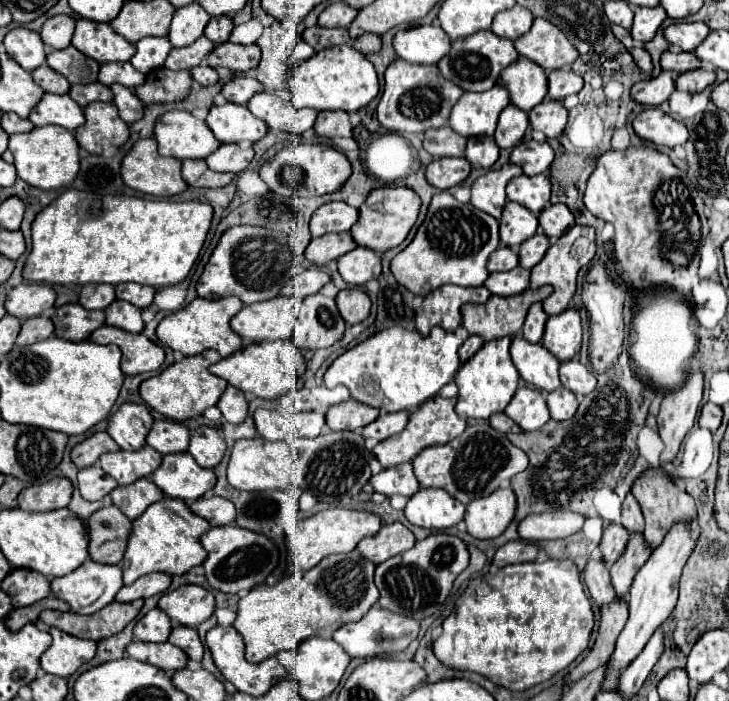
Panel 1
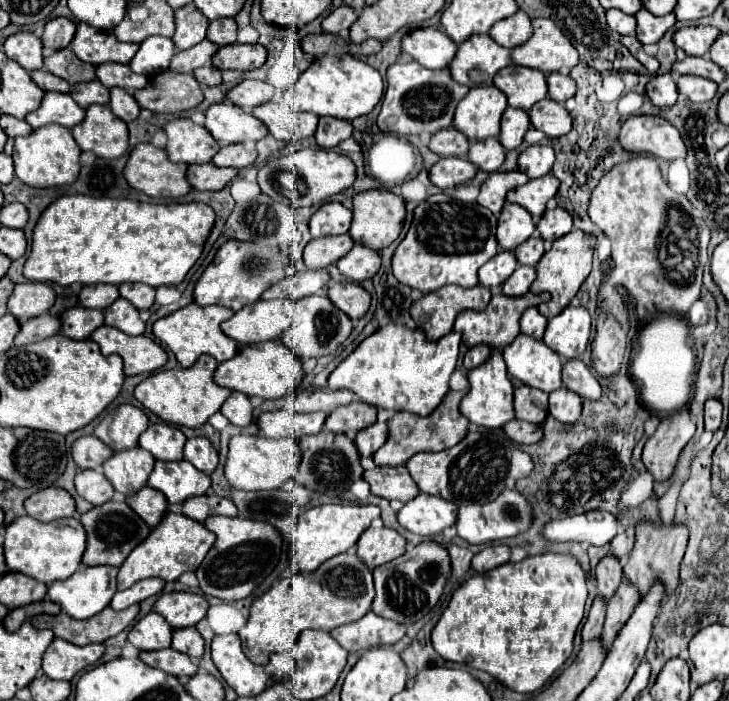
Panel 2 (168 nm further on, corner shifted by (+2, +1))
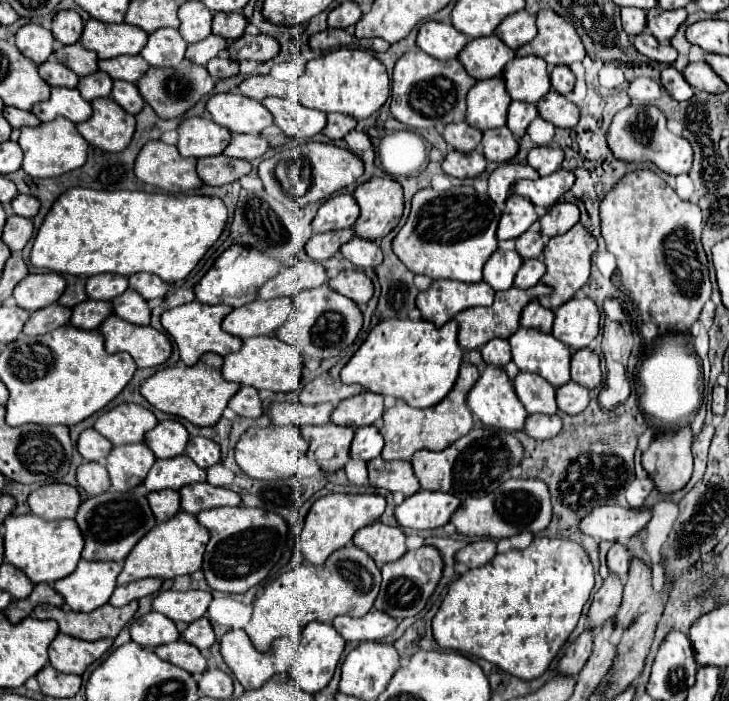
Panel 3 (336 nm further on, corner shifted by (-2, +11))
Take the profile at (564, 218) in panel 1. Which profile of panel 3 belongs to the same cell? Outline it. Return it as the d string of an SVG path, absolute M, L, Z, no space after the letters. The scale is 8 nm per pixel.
M559 202L549 208L549 212L541 218L541 234L543 236L559 236L571 230L579 222L579 208L569 202Z

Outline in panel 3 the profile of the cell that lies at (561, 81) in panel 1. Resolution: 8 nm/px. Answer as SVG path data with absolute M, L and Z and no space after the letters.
M555 66L551 70L551 86L559 94L569 94L575 86L575 76L569 70L569 66Z

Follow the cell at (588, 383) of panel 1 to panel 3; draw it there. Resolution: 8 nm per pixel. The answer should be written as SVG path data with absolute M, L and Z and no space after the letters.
M589 348L577 350L571 358L571 380L585 388L597 388L601 384L599 356Z

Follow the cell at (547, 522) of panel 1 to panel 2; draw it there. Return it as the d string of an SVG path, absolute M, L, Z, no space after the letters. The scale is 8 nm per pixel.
M593 510L575 516L547 520L543 524L543 538L551 542L575 540L581 544L605 546L617 534L617 518L609 512Z

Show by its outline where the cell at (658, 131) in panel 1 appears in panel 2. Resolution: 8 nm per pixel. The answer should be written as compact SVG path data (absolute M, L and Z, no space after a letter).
M631 116L625 120L619 142L625 150L651 154L663 160L685 158L687 150L679 130L663 116Z

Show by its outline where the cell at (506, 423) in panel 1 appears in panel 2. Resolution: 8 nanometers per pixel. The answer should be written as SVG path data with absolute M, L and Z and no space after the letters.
M511 420L503 426L503 432L517 444L535 444L543 438L541 426L533 426L523 420Z

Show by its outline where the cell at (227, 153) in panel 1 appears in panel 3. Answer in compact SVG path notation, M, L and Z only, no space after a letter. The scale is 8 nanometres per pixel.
M235 134L231 144L225 148L225 156L233 158L243 158L243 160L255 160L261 158L269 150L269 142L263 136L253 136L253 134Z

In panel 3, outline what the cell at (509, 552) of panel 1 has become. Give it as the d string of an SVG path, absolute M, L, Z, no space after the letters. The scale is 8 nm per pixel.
M485 538L485 540L477 540L477 542L471 542L465 548L461 548L455 554L455 560L467 564L467 568L479 568L479 566L487 564L495 554L497 554L495 542Z

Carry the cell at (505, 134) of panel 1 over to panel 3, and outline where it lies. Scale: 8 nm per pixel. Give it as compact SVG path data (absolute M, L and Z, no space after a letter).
M511 102L509 114L507 114L507 128L513 132L517 140L523 138L527 126L539 116L535 104L521 104L521 102Z

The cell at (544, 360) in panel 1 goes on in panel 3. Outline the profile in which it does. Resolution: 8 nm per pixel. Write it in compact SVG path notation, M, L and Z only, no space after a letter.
M519 328L509 338L509 342L513 362L521 372L539 374L555 388L571 380L569 378L571 352L551 334L543 334L533 328Z

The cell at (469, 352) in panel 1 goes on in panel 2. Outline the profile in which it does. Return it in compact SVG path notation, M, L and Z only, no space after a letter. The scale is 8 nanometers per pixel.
M475 344L473 348L469 348L467 352L465 352L465 356L463 356L463 366L467 368L467 370L471 370L471 368L475 368L475 366L479 366L481 362L485 362L485 358L491 354L491 348L487 346L487 344Z

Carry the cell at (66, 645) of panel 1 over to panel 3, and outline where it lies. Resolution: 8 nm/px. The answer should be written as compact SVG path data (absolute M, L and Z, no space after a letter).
M57 634L49 646L49 662L59 672L83 674L87 666L99 660L113 646L111 638L101 638L95 642L71 638L67 634Z

